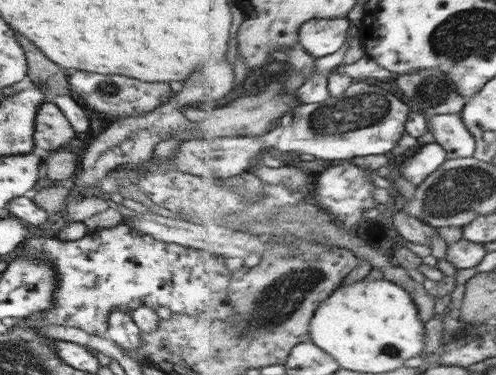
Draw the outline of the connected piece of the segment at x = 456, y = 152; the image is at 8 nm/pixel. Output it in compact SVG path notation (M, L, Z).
M460 113L438 114L430 118L430 130L443 145L449 159L475 157L478 143Z

